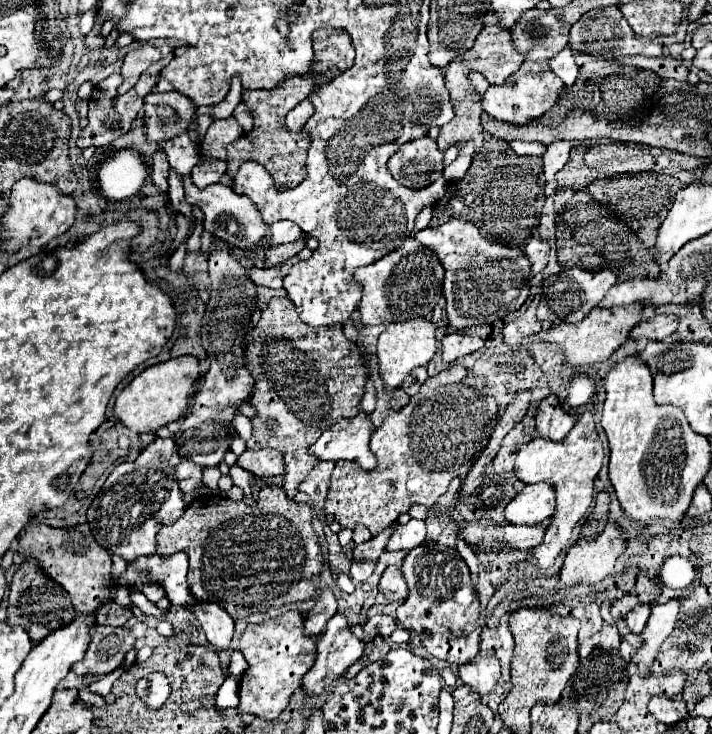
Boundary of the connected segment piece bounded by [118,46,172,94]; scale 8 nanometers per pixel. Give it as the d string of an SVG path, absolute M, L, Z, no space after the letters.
M142 46L142 48L134 48L124 56L122 62L122 78L124 82L120 84L118 92L126 94L139 79L140 74L154 62L158 62L160 58L164 58L166 54L172 52L172 46Z

